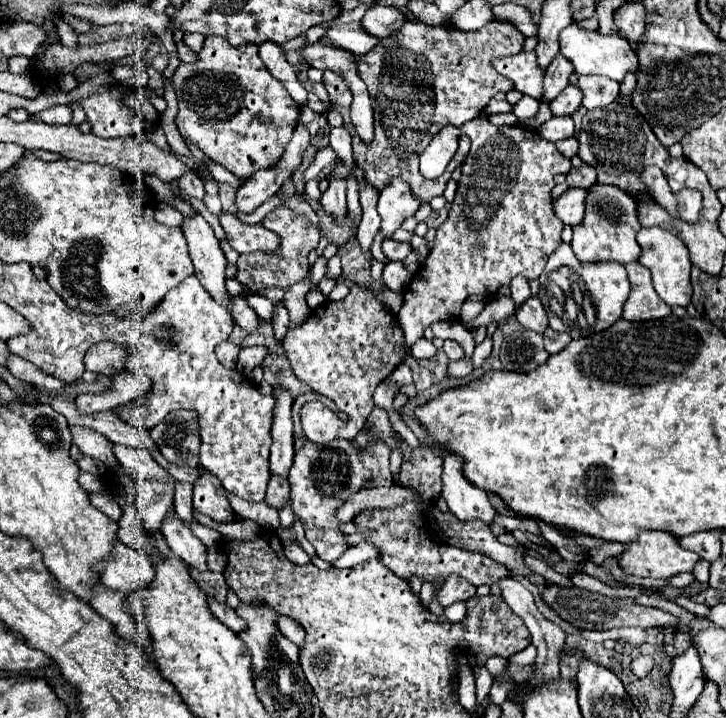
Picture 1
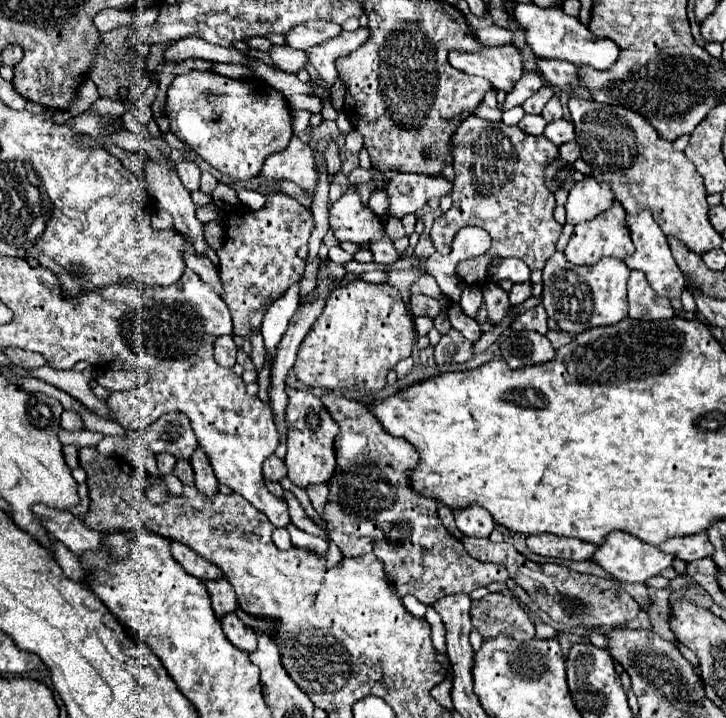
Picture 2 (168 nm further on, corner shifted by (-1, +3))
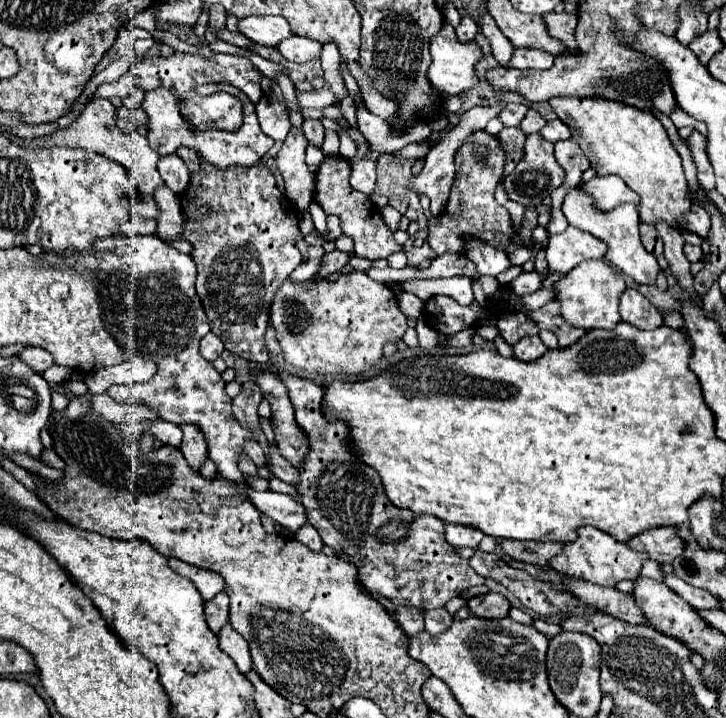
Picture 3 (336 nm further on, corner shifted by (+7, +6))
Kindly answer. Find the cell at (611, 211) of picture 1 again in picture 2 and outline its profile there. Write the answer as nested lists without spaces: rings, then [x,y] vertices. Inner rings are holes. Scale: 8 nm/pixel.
[[[615,200],[615,204],[609,210],[601,212],[595,220],[581,222],[579,226],[575,226],[573,236],[571,236],[571,240],[569,240],[567,248],[565,248],[567,260],[571,264],[577,264],[577,266],[597,264],[605,256],[613,256],[613,258],[625,260],[633,252],[635,252],[635,246],[633,246],[631,232],[629,232],[629,226],[627,226],[627,212],[621,206],[621,202],[617,202],[617,200]]]

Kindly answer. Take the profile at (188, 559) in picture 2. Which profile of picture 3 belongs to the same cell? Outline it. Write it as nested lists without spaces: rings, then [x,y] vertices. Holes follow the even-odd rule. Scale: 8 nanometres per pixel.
[[[169,559],[169,567],[171,567],[175,573],[191,579],[191,581],[195,583],[195,587],[199,589],[203,601],[211,601],[211,599],[213,599],[217,593],[221,593],[223,587],[225,587],[223,577],[219,577],[219,573],[211,573],[211,571],[207,571],[207,569],[195,569],[193,565],[187,565],[187,563],[175,561],[175,559]]]

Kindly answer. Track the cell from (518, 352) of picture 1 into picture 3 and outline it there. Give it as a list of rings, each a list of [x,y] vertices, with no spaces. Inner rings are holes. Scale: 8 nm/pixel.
[[[533,335],[533,337],[523,337],[513,347],[513,351],[515,351],[515,357],[519,361],[535,361],[535,359],[539,359],[547,351],[547,347],[543,345],[543,341],[537,335]]]

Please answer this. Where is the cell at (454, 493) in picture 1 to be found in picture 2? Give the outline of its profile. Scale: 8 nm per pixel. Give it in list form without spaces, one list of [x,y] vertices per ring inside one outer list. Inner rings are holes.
[[[473,504],[469,508],[455,510],[453,514],[457,520],[457,528],[467,536],[489,536],[495,528],[493,516],[483,506]]]

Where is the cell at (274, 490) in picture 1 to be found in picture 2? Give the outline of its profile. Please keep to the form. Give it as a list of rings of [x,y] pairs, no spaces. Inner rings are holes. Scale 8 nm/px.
[[[273,454],[273,456],[269,456],[269,458],[265,460],[265,464],[263,464],[263,474],[265,474],[267,480],[271,480],[271,482],[279,482],[281,478],[287,476],[287,468],[285,468],[283,460],[277,458],[277,456]]]

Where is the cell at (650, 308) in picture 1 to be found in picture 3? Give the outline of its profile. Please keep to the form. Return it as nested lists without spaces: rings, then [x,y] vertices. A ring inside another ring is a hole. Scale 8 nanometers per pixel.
[[[627,289],[621,295],[619,313],[625,323],[635,325],[637,329],[657,329],[659,325],[663,325],[661,311],[651,305],[651,301],[643,297],[637,289]]]

